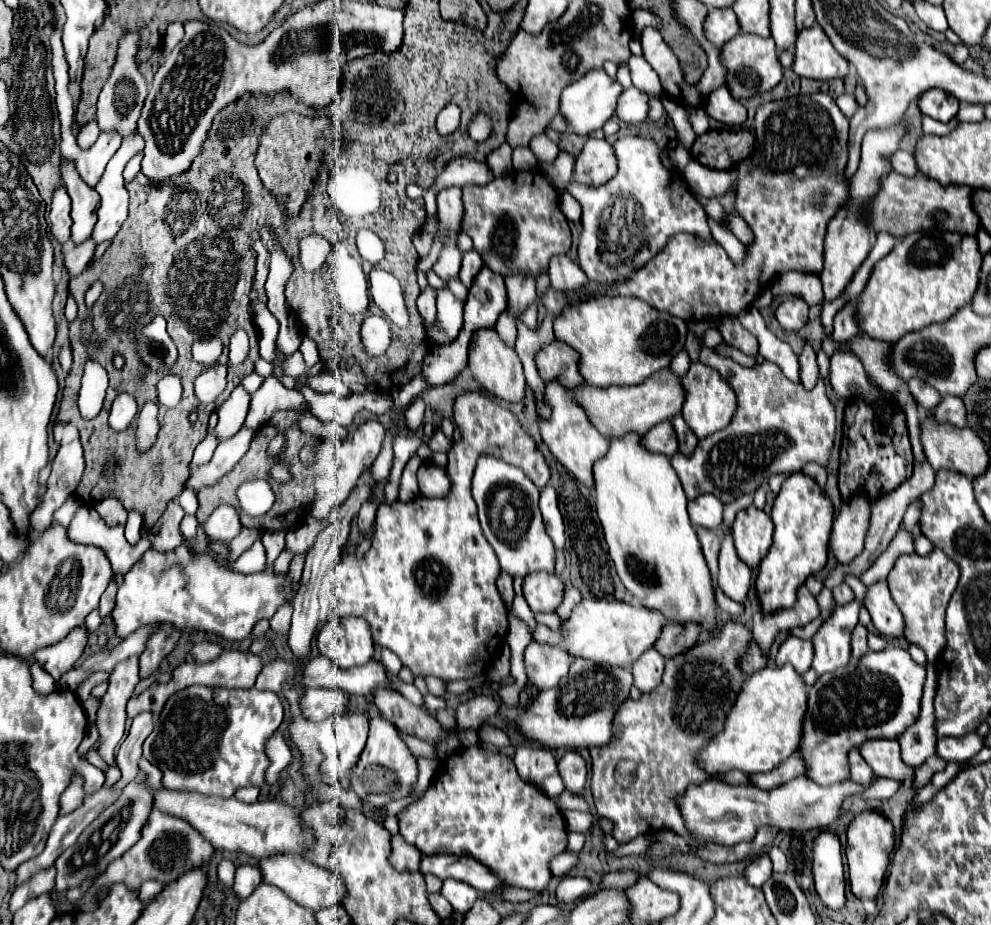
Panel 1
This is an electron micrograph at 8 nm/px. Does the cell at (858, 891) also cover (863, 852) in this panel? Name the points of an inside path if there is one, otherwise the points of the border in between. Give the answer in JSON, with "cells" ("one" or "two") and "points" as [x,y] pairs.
{"cells":"one","points":[[868,871]]}

